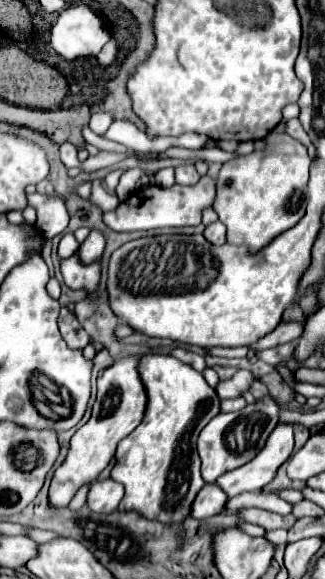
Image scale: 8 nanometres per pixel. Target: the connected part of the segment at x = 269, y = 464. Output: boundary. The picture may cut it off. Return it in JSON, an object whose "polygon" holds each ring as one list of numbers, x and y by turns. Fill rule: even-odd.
{"polygon":[[279,424,269,436,263,452,243,468,231,470,217,480,217,486,229,496,263,490,277,474,279,466,293,454,293,426]]}

